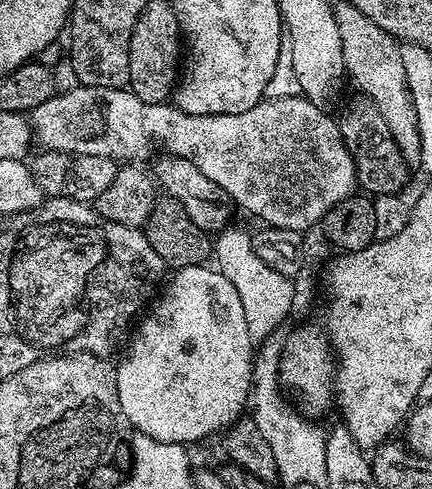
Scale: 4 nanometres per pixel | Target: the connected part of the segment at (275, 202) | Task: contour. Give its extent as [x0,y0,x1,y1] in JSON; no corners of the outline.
[28,84,358,232]

